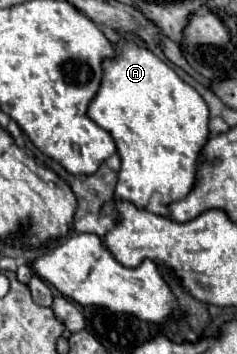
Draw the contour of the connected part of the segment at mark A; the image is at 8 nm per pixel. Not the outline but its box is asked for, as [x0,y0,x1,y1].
[88,41,208,209]

